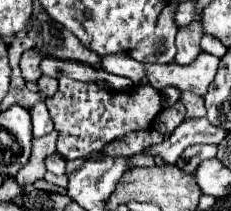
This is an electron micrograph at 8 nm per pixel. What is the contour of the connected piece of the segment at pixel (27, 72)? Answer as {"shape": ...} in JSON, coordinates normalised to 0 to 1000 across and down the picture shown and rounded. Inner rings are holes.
{"shape":[[[121,232],[95,280],[87,280],[87,327],[95,327],[95,365],[104,384],[165,384],[165,365],[182,355],[173,336],[173,289],[182,261],[156,232]]]}

